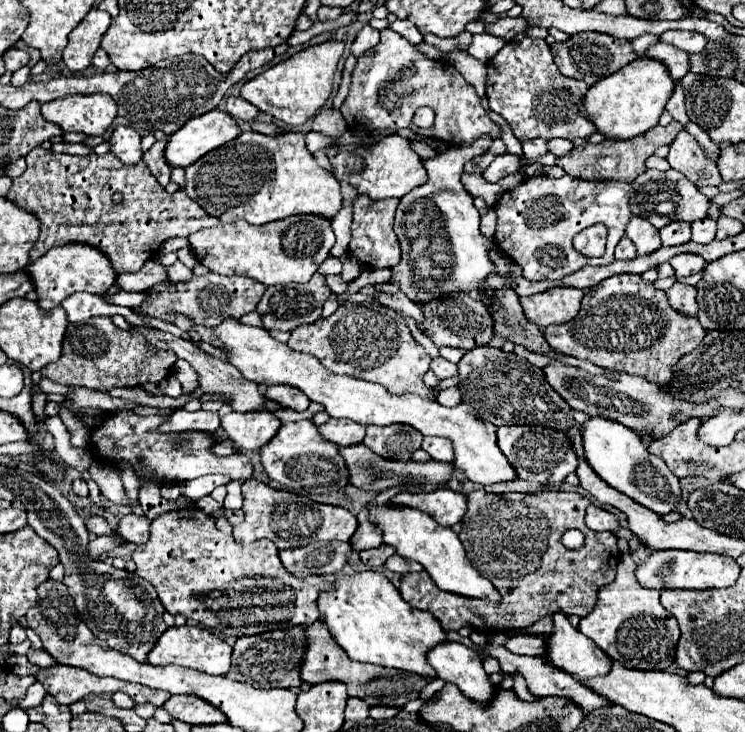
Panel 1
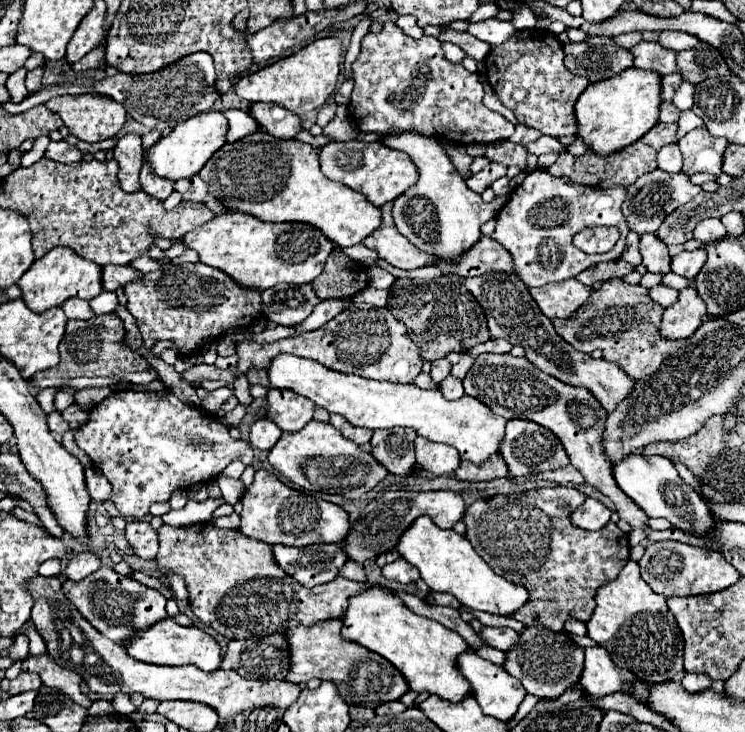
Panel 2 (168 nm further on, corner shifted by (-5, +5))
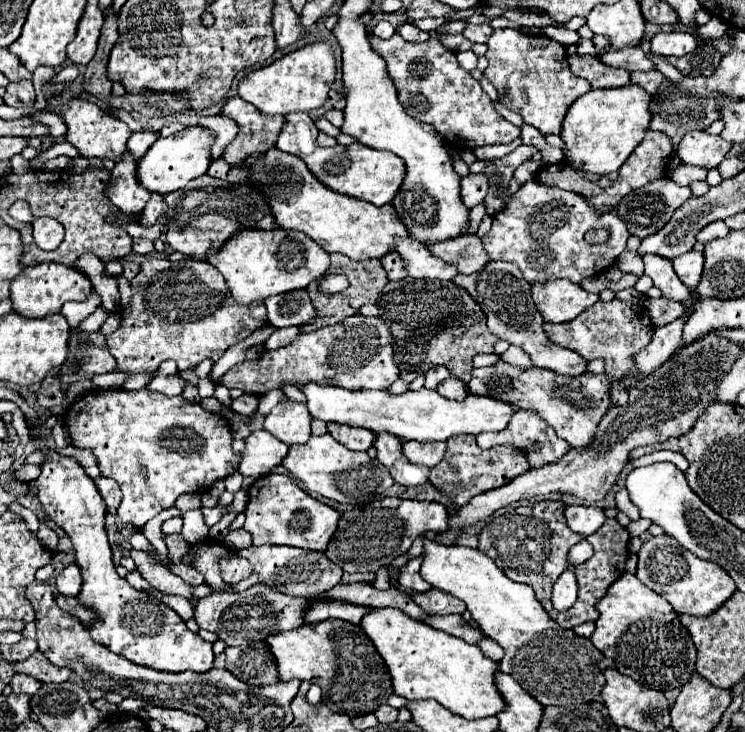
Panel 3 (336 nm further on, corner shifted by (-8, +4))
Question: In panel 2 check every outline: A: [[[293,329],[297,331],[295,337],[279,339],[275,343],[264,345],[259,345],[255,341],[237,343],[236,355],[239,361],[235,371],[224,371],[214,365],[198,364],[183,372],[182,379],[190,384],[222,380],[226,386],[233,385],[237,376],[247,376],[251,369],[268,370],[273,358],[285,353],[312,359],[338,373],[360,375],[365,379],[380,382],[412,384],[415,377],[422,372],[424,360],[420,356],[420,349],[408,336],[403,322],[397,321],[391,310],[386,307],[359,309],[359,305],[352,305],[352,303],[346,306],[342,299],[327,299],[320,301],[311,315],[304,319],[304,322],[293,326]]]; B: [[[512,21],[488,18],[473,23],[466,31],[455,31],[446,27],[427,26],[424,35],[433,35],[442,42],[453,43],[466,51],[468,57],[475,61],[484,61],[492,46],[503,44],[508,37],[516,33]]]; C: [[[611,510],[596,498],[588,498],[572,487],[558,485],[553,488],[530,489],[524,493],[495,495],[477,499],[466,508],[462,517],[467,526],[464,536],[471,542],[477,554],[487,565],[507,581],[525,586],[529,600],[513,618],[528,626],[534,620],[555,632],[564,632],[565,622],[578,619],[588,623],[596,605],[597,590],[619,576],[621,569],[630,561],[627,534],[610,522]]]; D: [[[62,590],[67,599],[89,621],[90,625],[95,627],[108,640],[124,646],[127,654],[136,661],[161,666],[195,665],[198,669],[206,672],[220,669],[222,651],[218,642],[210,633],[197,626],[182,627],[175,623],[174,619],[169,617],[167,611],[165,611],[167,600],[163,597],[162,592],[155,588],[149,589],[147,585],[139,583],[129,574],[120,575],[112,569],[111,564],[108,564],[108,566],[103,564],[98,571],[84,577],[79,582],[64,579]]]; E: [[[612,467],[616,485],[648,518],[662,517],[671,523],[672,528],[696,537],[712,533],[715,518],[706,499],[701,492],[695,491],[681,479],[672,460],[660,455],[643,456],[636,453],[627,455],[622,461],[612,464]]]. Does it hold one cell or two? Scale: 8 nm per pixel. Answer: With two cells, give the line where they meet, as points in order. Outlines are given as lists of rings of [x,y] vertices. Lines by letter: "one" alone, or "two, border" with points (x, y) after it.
A: two, border (346, 306), (326, 323), (312, 330), (297, 334)
B: two, border (466, 32), (479, 39), (492, 45)
C: two, border (588, 498), (570, 515), (569, 520), (576, 526), (587, 530), (600, 529), (609, 522)
D: two, border (167, 616), (156, 620), (144, 631), (139, 631), (124, 646)
E: one

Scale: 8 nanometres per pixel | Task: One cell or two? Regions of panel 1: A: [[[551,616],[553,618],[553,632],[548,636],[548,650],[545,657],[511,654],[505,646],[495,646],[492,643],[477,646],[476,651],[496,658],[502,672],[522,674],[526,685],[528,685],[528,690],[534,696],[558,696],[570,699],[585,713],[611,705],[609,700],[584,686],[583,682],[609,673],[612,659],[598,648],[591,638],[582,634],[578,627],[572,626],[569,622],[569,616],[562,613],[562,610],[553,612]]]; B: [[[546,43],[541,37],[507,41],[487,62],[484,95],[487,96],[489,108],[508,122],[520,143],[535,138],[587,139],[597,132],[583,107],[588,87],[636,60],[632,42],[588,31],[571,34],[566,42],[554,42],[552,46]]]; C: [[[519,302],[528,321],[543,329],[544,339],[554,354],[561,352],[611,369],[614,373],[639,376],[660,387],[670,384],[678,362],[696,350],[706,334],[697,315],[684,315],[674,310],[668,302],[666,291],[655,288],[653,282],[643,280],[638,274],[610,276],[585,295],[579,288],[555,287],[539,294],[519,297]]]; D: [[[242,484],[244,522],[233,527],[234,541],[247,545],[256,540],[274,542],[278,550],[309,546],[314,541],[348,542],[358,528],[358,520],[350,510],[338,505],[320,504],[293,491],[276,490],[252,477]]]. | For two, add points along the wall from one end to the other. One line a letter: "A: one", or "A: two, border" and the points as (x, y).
A: two, border (546, 655), (552, 664), (559, 669), (564, 669), (582, 683)
B: two, border (551, 46), (550, 52), (557, 68), (566, 76), (580, 79), (588, 86)
C: two, border (585, 295), (580, 300), (579, 310), (574, 317), (563, 323), (547, 325), (543, 329)
D: one

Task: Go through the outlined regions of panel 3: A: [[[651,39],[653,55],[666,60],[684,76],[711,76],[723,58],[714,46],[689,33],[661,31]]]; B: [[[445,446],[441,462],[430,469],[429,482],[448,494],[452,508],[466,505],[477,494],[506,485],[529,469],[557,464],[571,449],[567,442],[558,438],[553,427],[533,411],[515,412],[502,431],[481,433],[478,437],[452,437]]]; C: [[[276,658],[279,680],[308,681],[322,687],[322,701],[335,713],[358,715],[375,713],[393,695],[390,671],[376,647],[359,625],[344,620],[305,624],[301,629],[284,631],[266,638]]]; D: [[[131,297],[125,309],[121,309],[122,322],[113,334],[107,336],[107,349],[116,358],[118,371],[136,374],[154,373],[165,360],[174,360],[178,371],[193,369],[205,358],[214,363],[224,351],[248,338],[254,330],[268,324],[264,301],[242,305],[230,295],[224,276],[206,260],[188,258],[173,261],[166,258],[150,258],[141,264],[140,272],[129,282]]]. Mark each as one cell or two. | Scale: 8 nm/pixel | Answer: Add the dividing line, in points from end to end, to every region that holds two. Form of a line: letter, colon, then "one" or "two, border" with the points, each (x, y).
A: two, border (699, 40), (692, 51), (682, 55), (658, 55)
B: two, border (476, 437), (476, 443), (482, 448), (500, 444), (513, 445), (521, 451), (530, 468)
C: one
D: one

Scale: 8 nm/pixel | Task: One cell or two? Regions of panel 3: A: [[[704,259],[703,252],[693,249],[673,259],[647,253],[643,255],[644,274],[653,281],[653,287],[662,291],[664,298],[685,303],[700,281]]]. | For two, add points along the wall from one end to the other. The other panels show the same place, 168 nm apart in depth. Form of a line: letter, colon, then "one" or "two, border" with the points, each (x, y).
A: two, border (672, 259), (672, 267), (677, 277), (692, 291)

